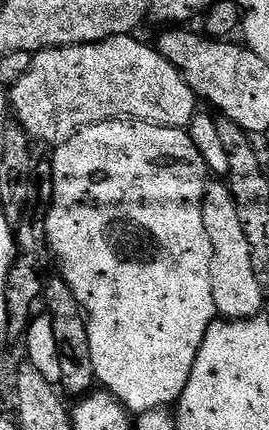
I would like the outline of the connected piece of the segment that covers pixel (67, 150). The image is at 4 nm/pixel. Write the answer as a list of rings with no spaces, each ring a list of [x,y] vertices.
[[[126,118],[85,126],[80,132],[73,134],[73,138],[58,145],[54,152],[55,157],[50,157],[49,160],[53,174],[53,198],[51,207],[47,209],[47,240],[51,243],[50,253],[57,268],[59,264],[58,275],[69,286],[69,290],[77,294],[77,302],[81,302],[83,314],[87,318],[89,354],[93,358],[96,381],[111,395],[116,396],[131,414],[174,405],[189,382],[193,362],[197,362],[197,350],[201,350],[201,342],[209,326],[217,319],[211,281],[211,247],[203,221],[203,199],[209,183],[205,158],[198,152],[187,130],[145,124]]]

